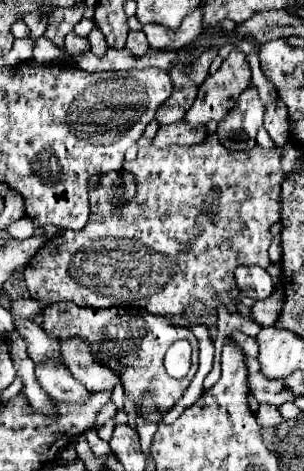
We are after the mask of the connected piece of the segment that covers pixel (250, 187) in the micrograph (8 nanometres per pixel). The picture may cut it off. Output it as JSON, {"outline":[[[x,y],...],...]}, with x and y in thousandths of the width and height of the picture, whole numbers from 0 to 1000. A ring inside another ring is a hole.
{"outline":[[[694,289],[681,301],[661,301],[655,310],[563,310],[543,318],[523,318],[510,310],[484,310],[464,314],[451,335],[431,344],[431,365],[444,374],[444,391],[451,391],[451,412],[438,420],[418,420],[411,433],[378,433],[372,420],[405,420],[411,416],[411,391],[405,391],[405,374],[398,365],[378,369],[378,378],[365,378],[359,369],[326,374],[326,386],[313,399],[293,403],[293,425],[299,425],[299,459],[293,471],[273,488],[214,488],[188,501],[174,501],[168,510],[155,510],[155,518],[109,544],[109,552],[89,561],[82,569],[82,603],[89,616],[102,624],[109,637],[135,641],[135,645],[174,645],[174,641],[201,641],[201,637],[234,637],[253,650],[299,650],[299,654],[365,654],[365,650],[444,650],[444,654],[470,654],[497,667],[523,667],[523,671],[569,671],[569,667],[595,667],[609,658],[609,650],[628,637],[661,637],[681,641],[688,650],[701,650],[701,658],[714,658],[727,645],[740,645],[740,654],[773,667],[780,662],[780,645],[793,641],[793,624],[786,611],[773,607],[773,569],[780,565],[865,565],[875,571],[891,552],[885,552],[885,518],[898,510],[885,484],[898,476],[911,476],[924,467],[924,382],[931,382],[931,318],[938,310],[891,310],[891,314],[859,314],[839,310],[832,318],[806,318],[806,323],[760,323],[740,318],[714,289]]]}

